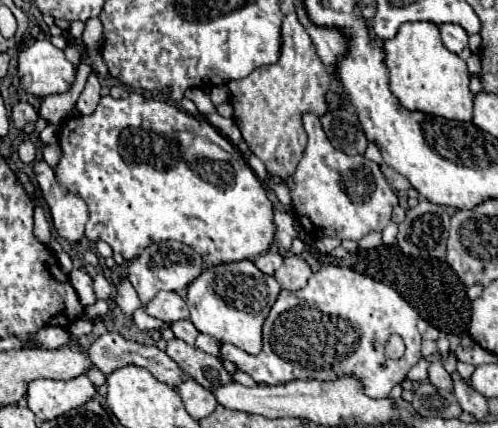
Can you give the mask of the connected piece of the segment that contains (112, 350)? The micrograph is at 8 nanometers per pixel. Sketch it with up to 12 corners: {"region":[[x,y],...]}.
{"region":[[115,332],[89,346],[93,366],[147,368],[177,386],[181,368],[157,346],[129,342]]}

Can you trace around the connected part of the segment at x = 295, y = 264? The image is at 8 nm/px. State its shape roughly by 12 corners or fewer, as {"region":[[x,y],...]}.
{"region":[[285,256],[275,278],[285,290],[301,290],[311,278],[305,258]]}

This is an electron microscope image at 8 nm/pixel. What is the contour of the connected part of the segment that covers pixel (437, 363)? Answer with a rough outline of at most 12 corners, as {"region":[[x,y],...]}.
{"region":[[441,360],[429,366],[429,382],[445,392],[453,392],[453,380]]}

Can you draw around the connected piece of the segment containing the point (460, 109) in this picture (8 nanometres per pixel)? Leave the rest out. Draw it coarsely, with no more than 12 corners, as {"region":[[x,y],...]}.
{"region":[[407,22],[383,44],[407,110],[471,122],[467,64],[437,24]]}

